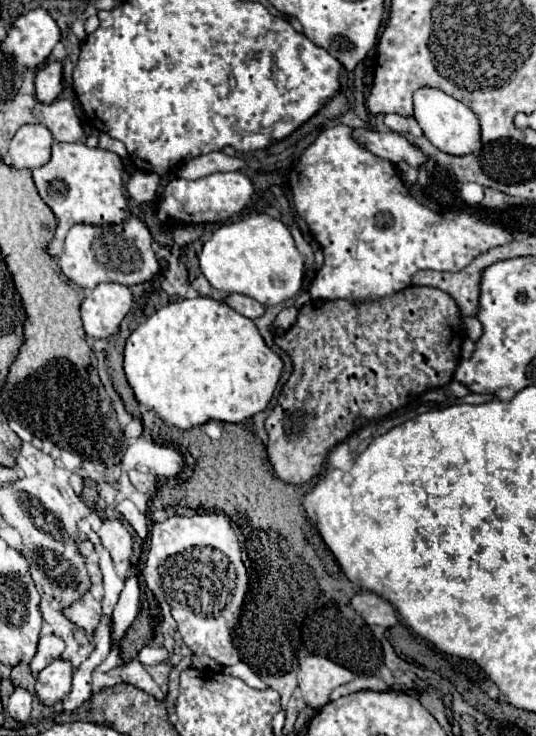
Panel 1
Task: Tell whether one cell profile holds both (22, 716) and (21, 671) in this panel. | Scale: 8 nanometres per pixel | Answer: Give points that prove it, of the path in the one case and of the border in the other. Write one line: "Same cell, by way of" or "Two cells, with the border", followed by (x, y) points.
Two cells, with the border (16, 687), (26, 688), (29, 692), (35, 694)

